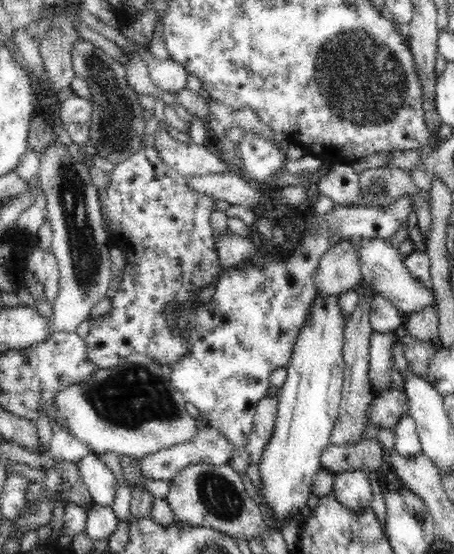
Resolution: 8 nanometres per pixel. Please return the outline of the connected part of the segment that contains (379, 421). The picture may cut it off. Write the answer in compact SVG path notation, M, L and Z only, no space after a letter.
M390 385L388 389L374 393L372 405L368 407L370 424L380 425L380 429L392 428L402 415L410 415L410 406L404 391Z

